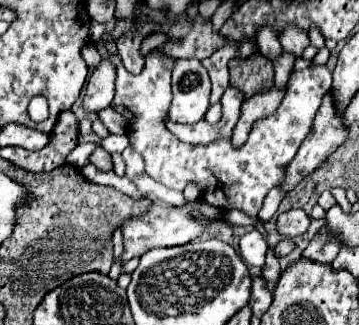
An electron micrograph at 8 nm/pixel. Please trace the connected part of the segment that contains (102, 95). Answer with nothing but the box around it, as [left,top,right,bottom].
[83,57,115,113]

